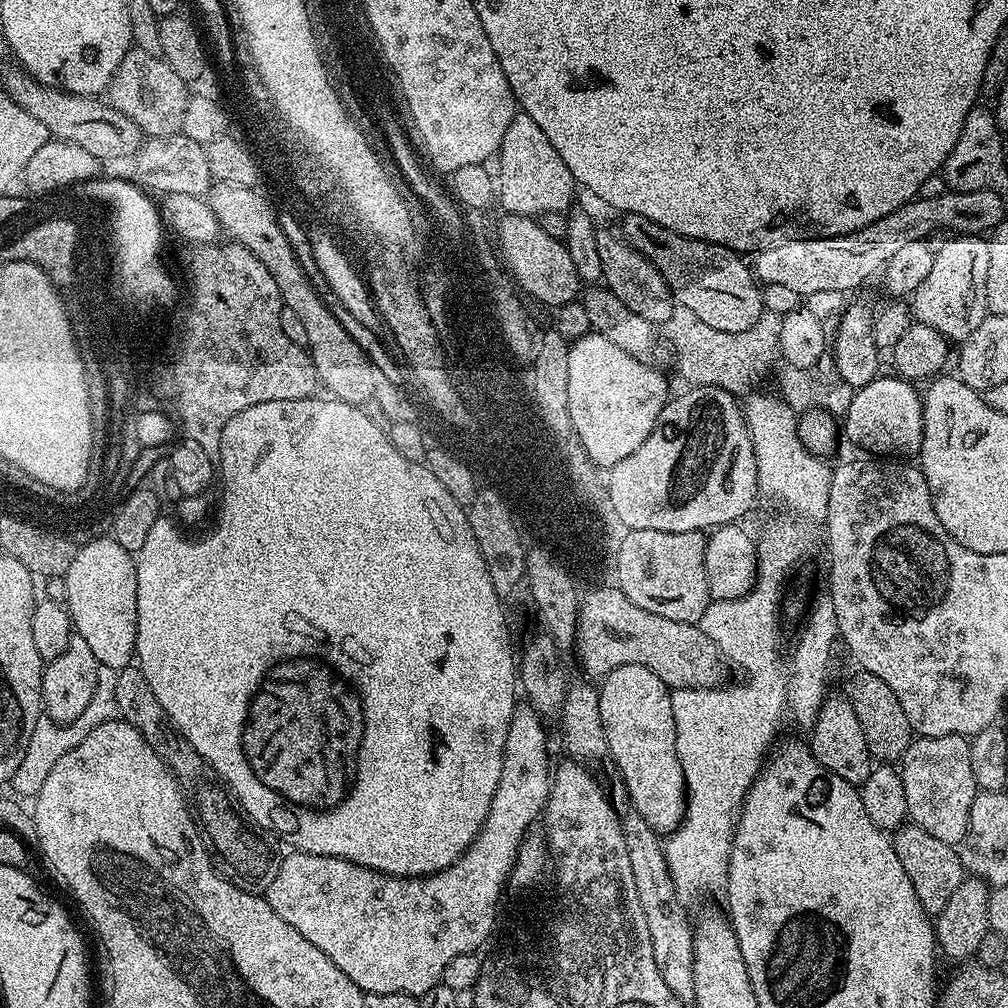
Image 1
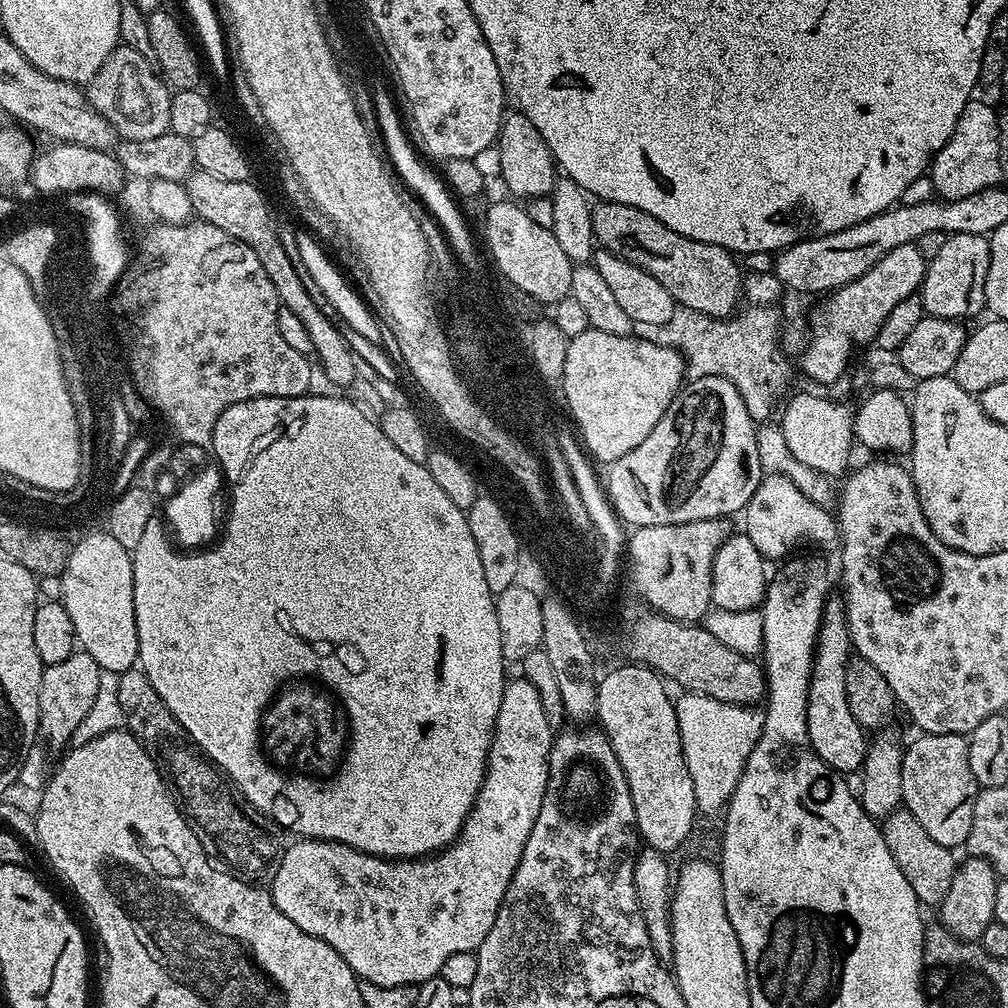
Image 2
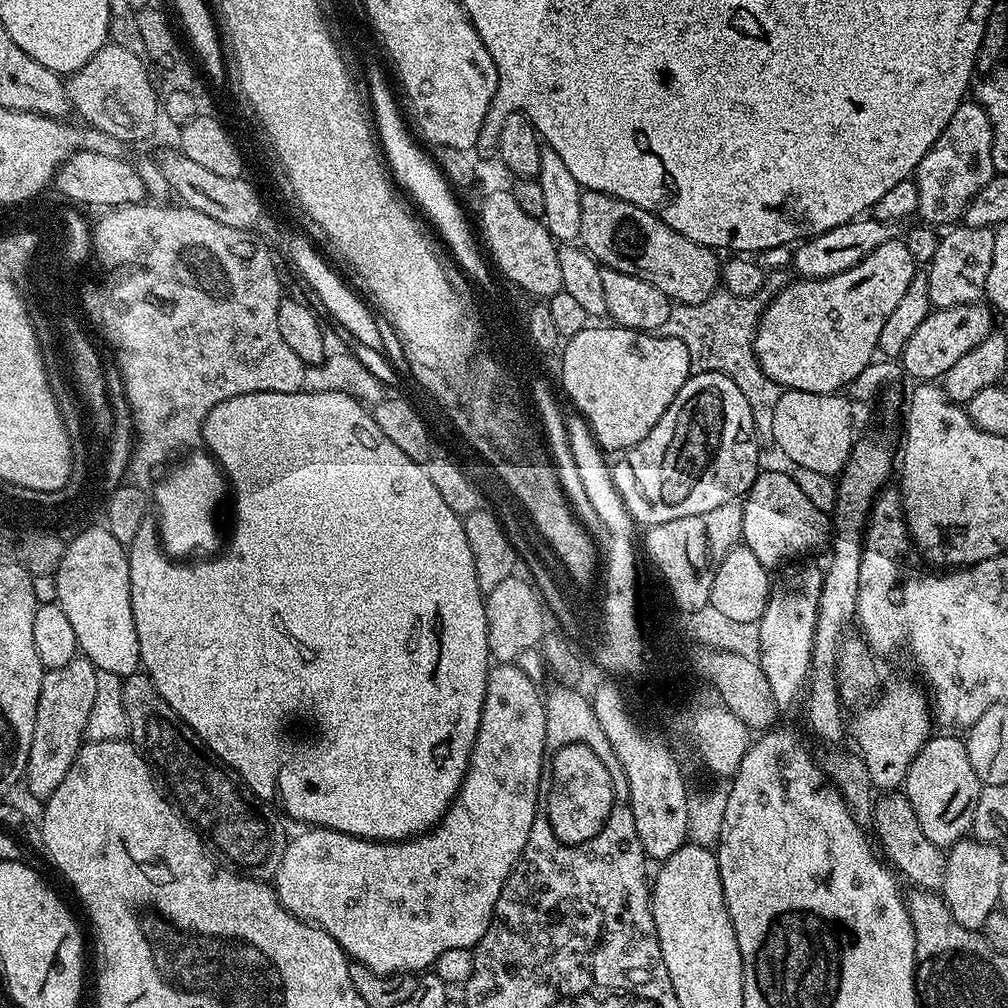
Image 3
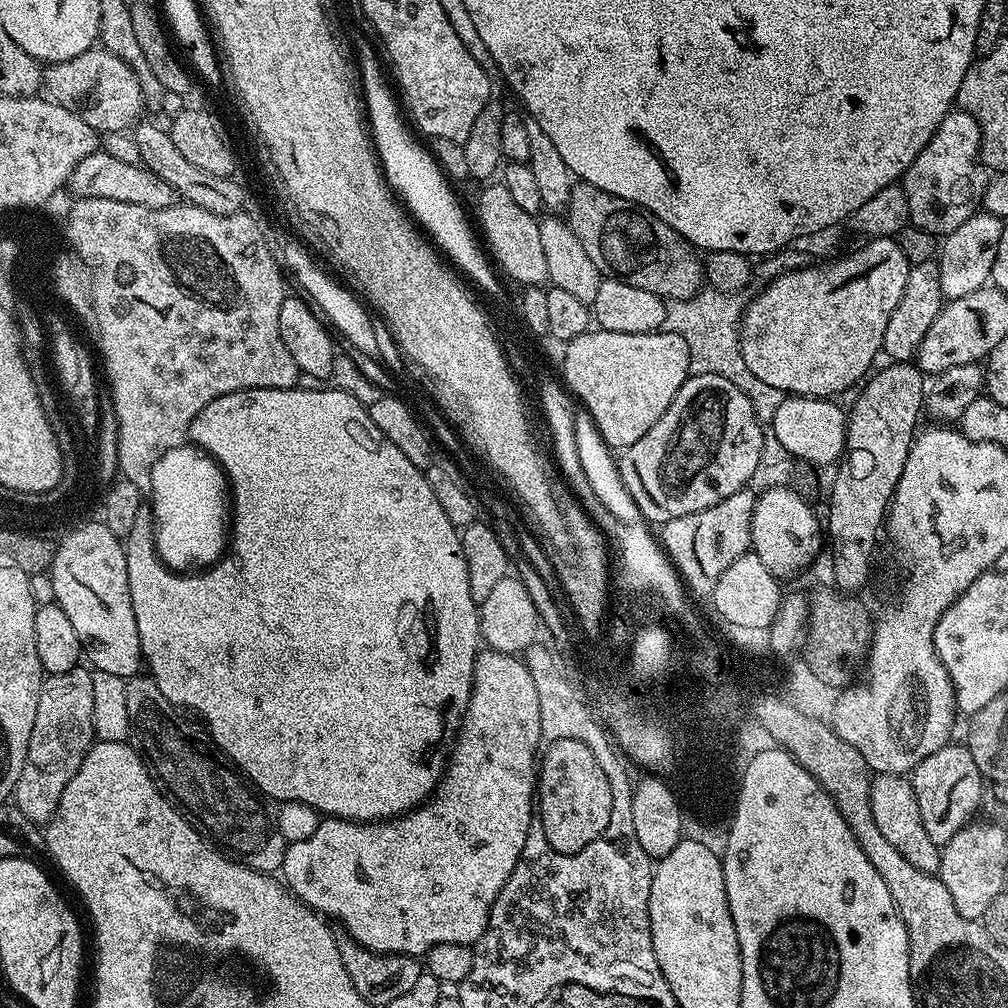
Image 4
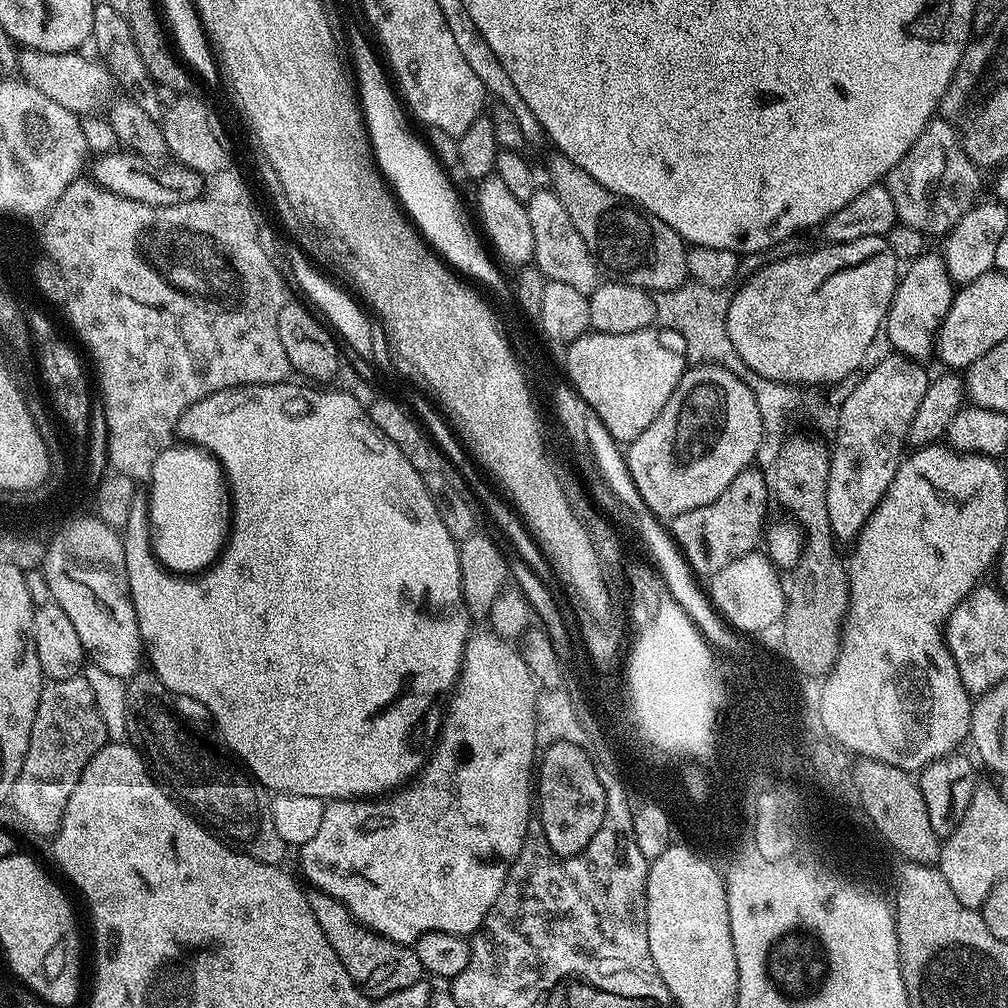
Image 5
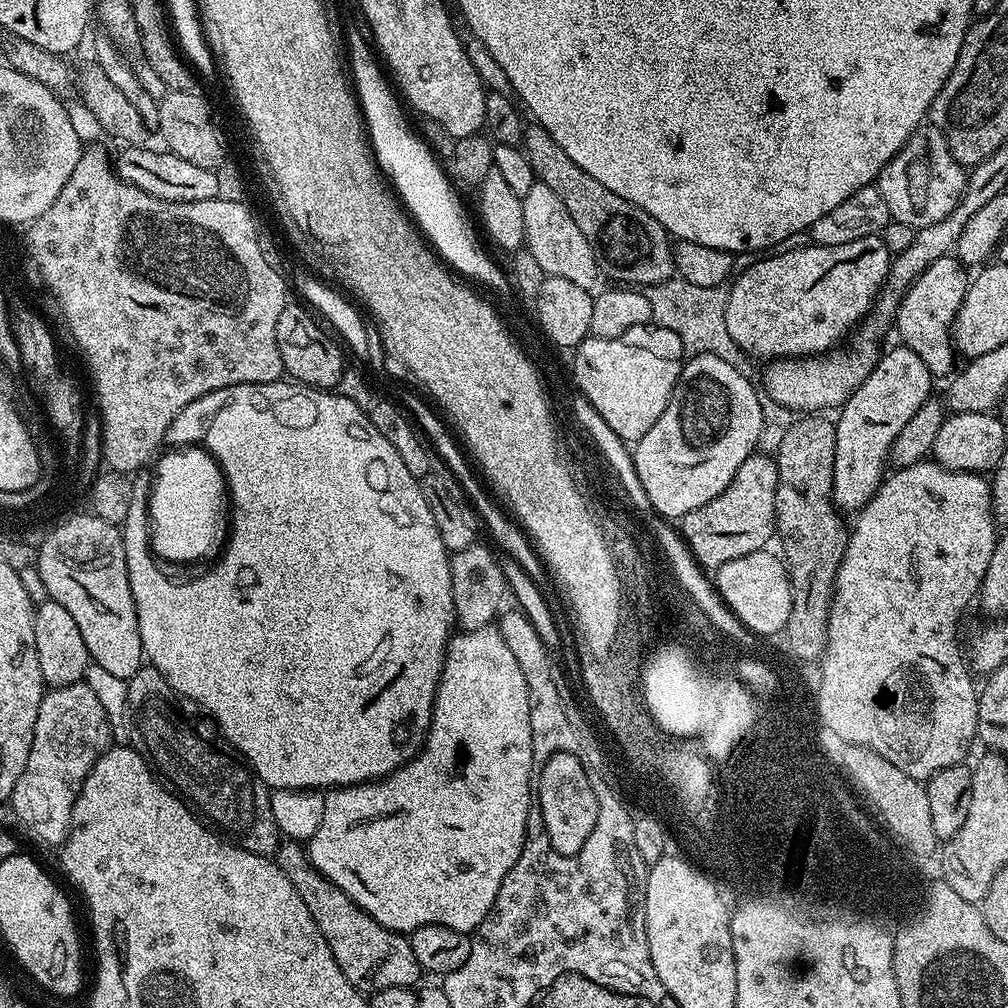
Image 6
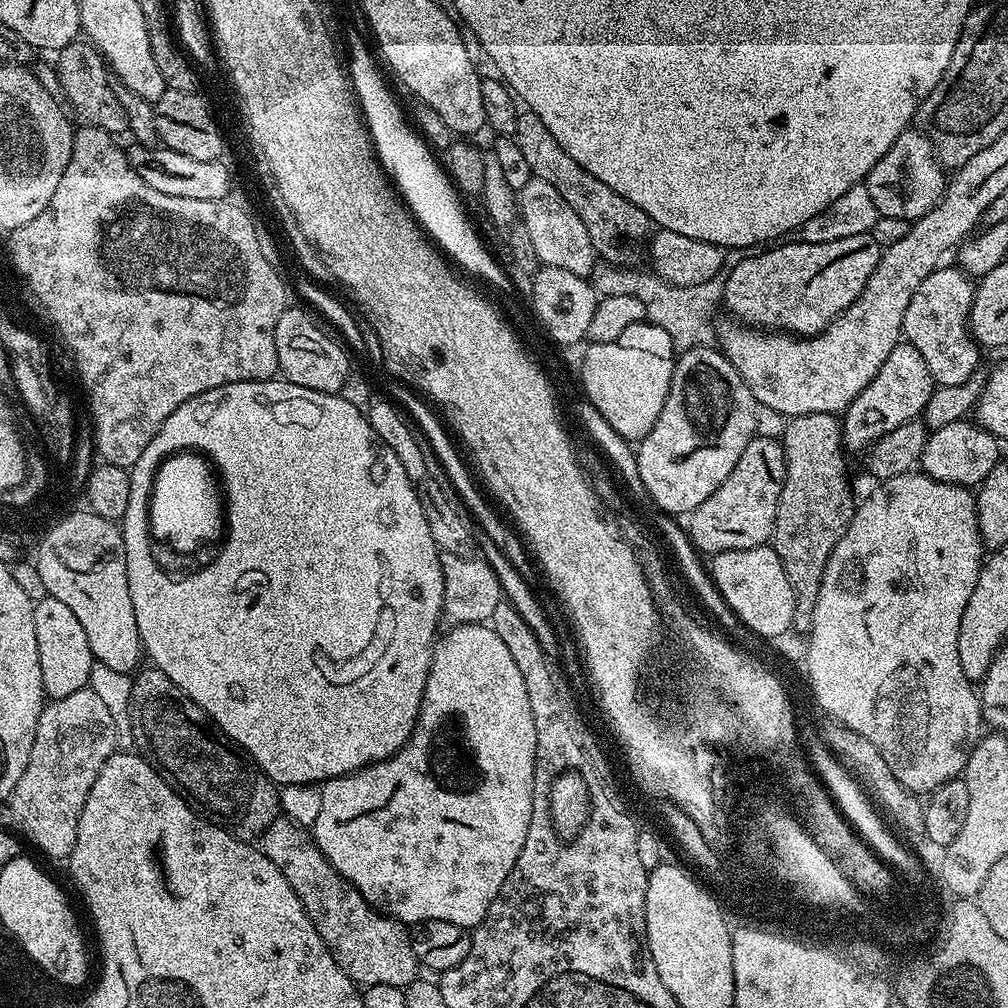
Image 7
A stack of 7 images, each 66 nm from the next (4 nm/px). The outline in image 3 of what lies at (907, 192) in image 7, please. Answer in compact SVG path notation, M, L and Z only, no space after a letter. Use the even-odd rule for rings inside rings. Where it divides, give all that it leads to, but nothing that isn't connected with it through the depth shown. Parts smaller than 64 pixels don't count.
M979 102L960 104L958 110L954 110L954 118L950 118L946 130L942 130L938 142L915 170L919 219L925 225L955 225L963 217L969 202L985 184L991 182L995 172L992 161L992 123L986 110Z

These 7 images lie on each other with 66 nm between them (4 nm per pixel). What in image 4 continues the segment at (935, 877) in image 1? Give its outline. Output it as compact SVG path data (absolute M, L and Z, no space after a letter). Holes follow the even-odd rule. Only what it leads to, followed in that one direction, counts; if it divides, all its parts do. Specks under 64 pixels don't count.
M900 774L873 775L870 786L870 810L874 810L874 822L882 830L882 838L918 870L929 874L940 871L941 845L930 842L926 826L922 826L922 814L918 814L918 798L914 798L911 779Z

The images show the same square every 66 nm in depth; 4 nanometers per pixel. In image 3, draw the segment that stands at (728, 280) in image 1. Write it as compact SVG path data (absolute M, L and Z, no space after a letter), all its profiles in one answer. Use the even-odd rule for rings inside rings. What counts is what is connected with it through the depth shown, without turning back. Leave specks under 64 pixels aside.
M585 191L582 195L582 226L580 227L579 243L582 245L585 252L590 253L597 264L618 270L622 274L630 274L634 278L642 278L642 282L650 282L650 286L658 286L658 290L662 290L662 294L666 294L668 299L676 304L697 304L706 298L710 298L712 293L717 291L718 285L721 283L720 269L722 267L722 260L713 249L708 248L705 244L694 242L690 238L686 238L686 234L678 234L678 230L674 230L670 226L666 226L666 222L662 222L662 218L658 218L652 212L642 210L638 206L634 206L625 200L619 200L613 196L607 196L601 192Z

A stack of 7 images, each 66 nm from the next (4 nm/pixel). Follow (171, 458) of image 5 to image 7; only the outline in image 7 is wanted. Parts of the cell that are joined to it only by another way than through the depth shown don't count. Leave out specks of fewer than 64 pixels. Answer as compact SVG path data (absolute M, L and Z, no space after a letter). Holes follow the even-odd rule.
M194 452L176 453L160 464L149 501L149 531L180 552L190 552L214 539L224 530L226 514L222 490L211 465Z

